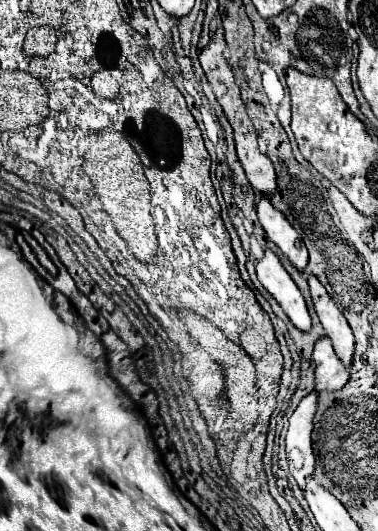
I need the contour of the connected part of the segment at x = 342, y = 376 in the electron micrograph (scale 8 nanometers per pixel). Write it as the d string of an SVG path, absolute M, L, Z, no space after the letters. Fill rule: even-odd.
M324 337L314 345L314 363L316 363L316 385L314 391L340 391L350 377L350 369L338 361L330 339Z

